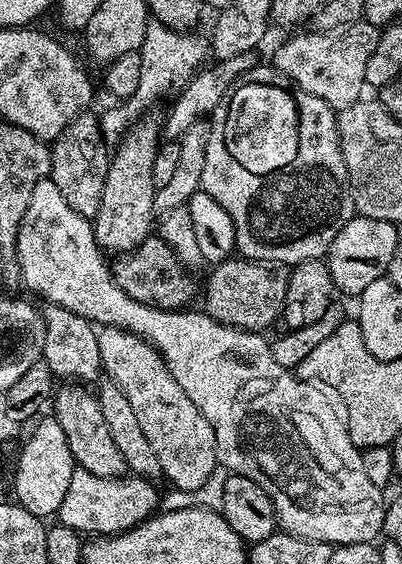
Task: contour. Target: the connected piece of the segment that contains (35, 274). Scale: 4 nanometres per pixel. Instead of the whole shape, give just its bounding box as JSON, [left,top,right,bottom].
[16,178,386,546]

